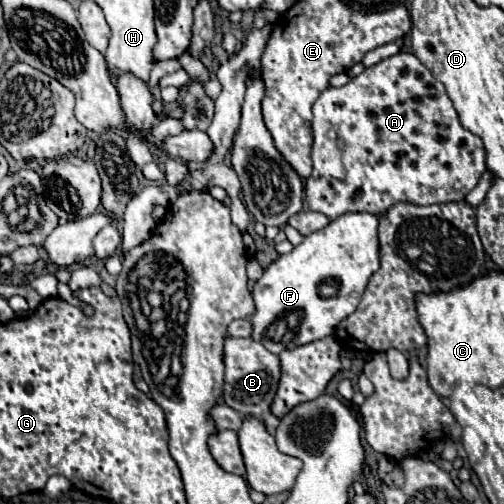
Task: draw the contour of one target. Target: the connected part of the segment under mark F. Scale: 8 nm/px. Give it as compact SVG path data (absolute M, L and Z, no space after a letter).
M350 213L334 219L326 229L314 231L312 235L304 237L300 245L296 245L290 253L278 255L276 261L264 269L264 275L254 283L252 299L254 299L254 313L248 317L252 323L252 339L262 343L270 353L280 353L284 349L294 349L316 339L324 339L334 333L336 325L346 319L346 315L354 313L362 291L370 275L380 267L380 251L378 251L378 217L376 215L362 215Z

